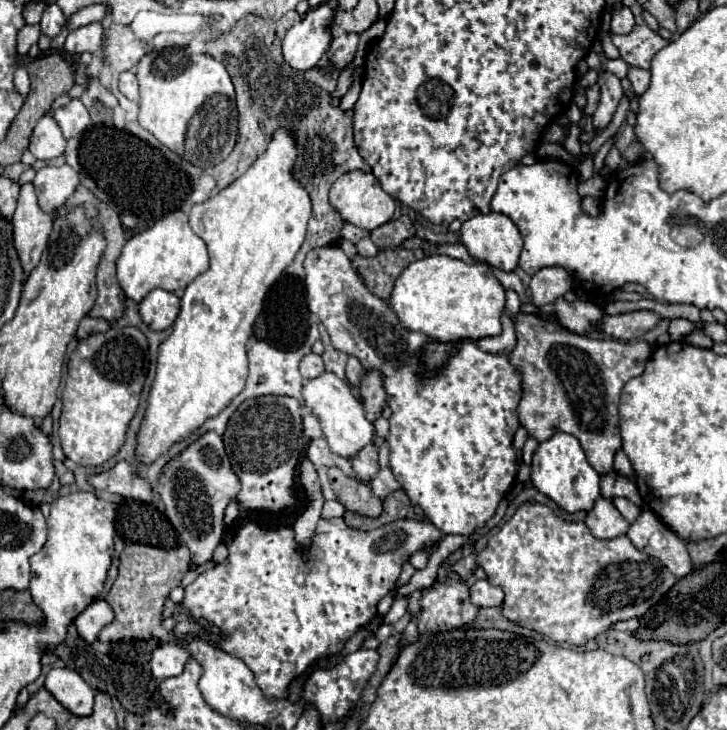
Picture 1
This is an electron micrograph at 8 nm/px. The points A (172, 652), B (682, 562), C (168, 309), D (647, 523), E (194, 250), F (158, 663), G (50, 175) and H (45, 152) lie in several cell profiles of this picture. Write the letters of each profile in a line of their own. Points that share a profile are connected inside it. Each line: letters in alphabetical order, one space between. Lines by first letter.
A F
B D
C
E
G
H

